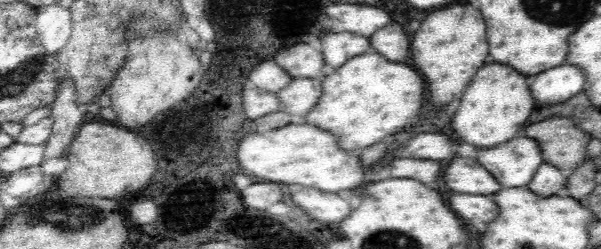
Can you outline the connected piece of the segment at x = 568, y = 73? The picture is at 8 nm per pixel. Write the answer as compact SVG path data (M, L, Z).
M565 61L561 66L544 70L528 77L529 92L533 94L535 106L565 102L583 91L585 72Z

